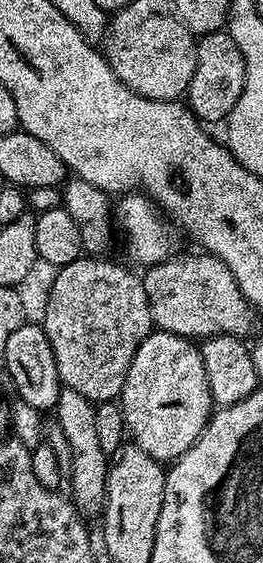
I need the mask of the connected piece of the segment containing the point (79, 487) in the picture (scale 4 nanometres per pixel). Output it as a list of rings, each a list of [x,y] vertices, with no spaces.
[[[61,387],[58,402],[54,409],[56,425],[66,434],[66,442],[70,442],[70,470],[66,480],[72,483],[70,499],[80,515],[85,518],[99,517],[104,510],[104,491],[108,481],[110,467],[109,453],[102,450],[98,443],[98,433],[94,423],[96,404],[86,398],[86,394],[78,394],[78,390]]]

